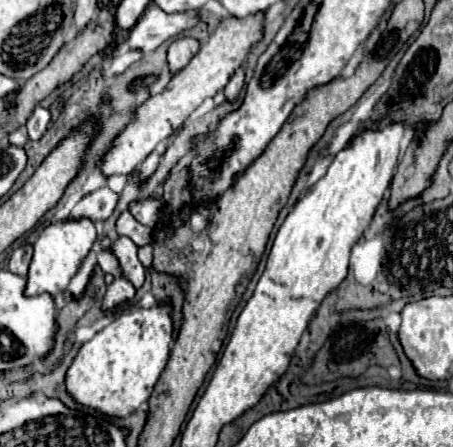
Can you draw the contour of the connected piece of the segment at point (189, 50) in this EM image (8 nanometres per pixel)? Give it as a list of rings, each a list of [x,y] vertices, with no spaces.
[[[180,36],[176,38],[170,48],[168,48],[168,66],[170,66],[170,74],[176,74],[178,70],[182,70],[198,52],[200,42],[196,38],[190,36]]]

